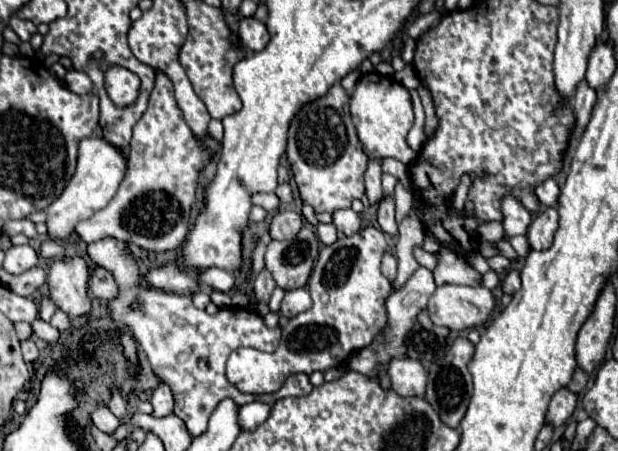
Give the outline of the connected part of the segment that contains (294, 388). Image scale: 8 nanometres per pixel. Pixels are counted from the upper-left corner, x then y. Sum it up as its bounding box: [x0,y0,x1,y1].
[260,373,312,405]

